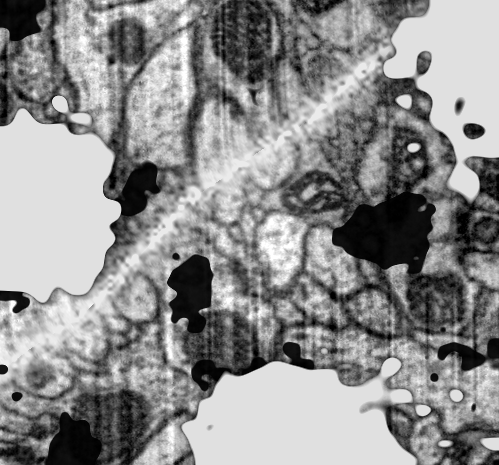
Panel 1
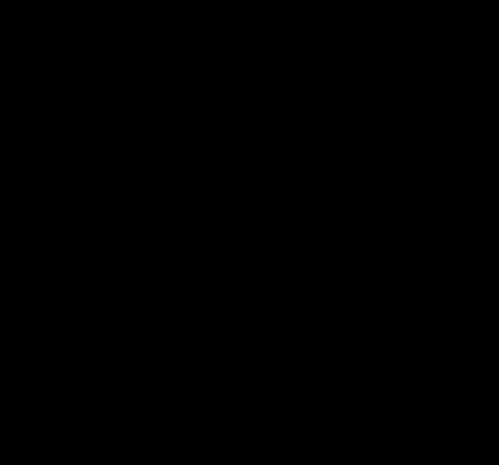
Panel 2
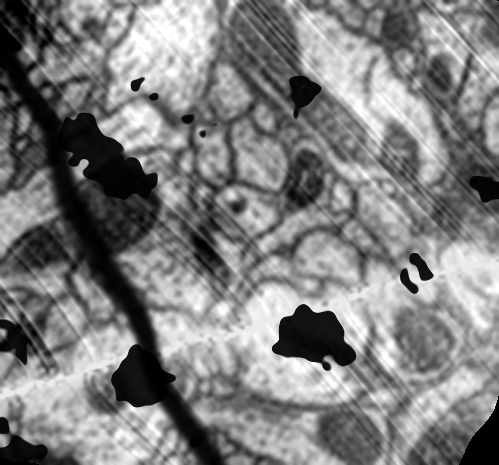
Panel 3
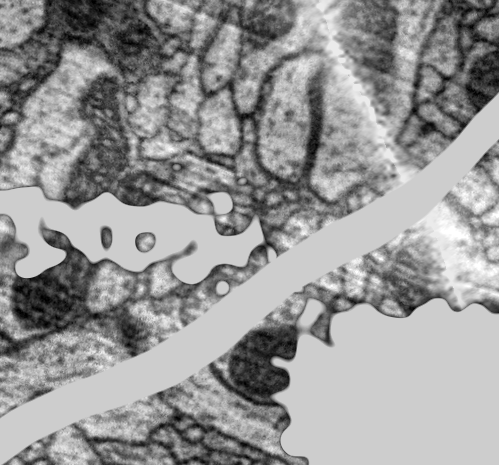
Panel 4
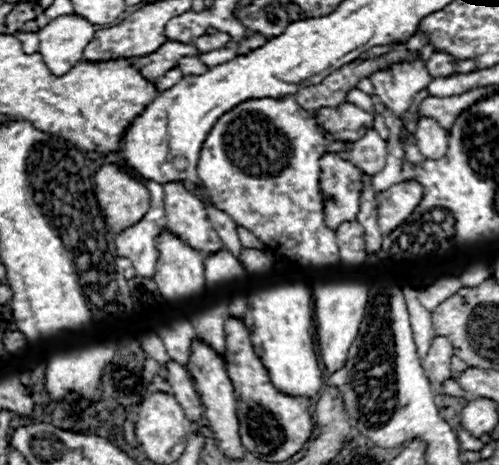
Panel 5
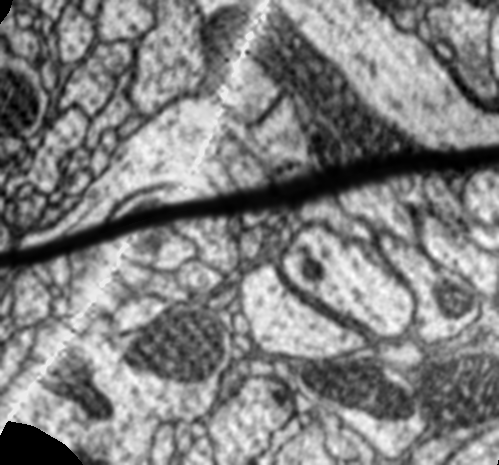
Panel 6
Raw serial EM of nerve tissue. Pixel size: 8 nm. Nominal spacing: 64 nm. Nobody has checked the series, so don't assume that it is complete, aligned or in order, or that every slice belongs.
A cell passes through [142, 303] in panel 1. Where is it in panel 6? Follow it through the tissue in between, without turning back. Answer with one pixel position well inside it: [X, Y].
[159, 249]

